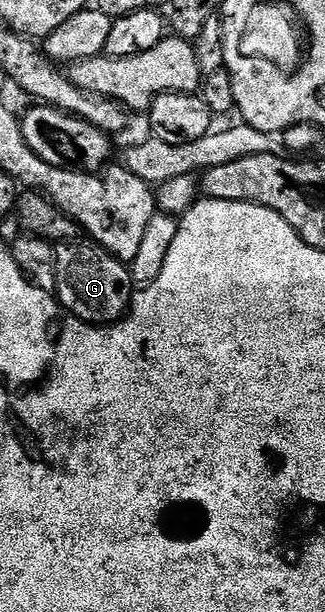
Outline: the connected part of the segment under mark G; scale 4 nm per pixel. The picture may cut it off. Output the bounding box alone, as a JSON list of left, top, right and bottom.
[54,241,136,327]

